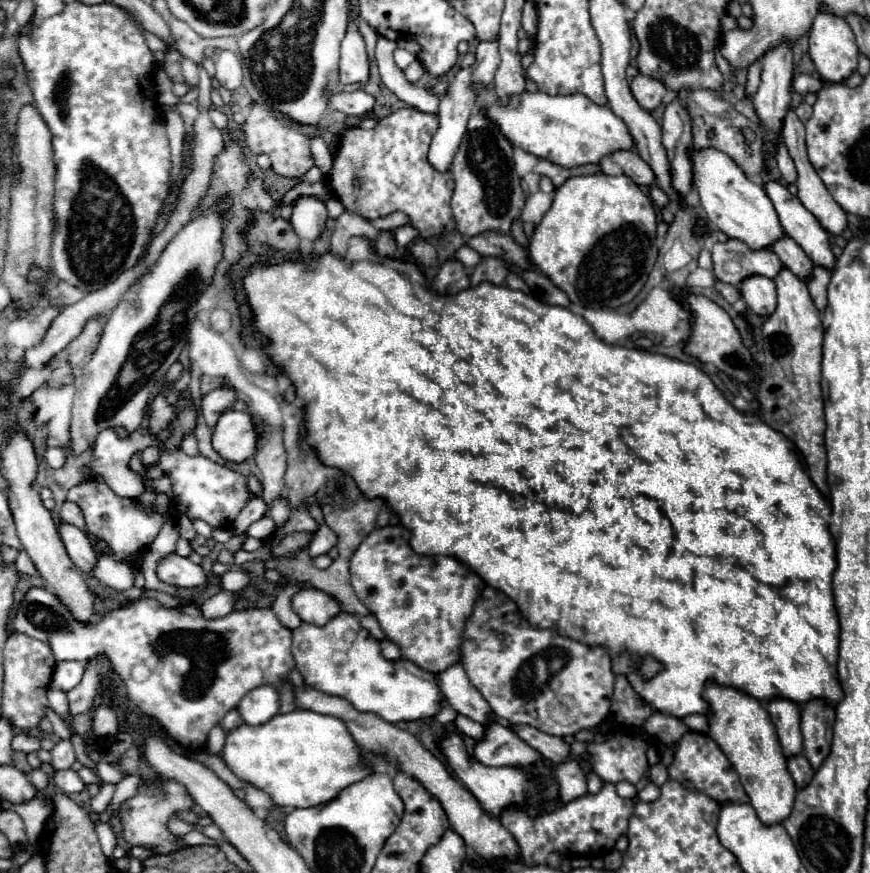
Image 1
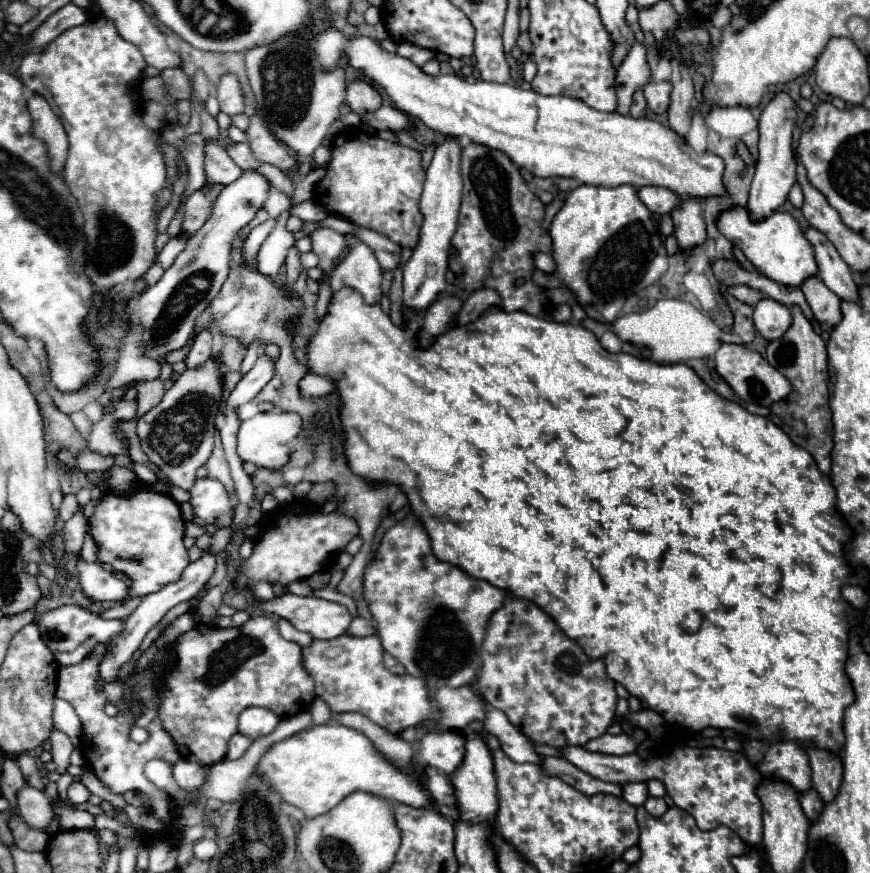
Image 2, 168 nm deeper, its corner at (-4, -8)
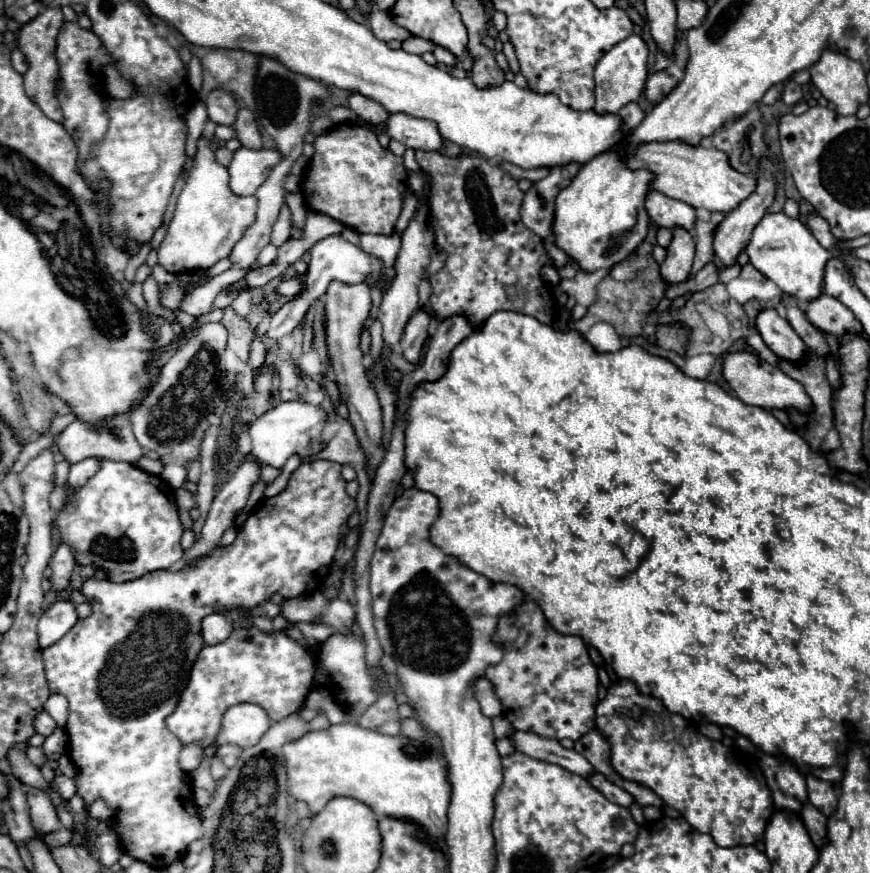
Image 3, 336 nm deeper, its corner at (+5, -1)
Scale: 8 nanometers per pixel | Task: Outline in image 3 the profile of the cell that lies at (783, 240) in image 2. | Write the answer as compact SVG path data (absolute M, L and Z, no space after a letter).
M770 213L756 225L746 253L750 257L750 263L762 275L774 281L782 289L782 293L792 295L800 303L814 301L822 295L824 269L826 263L834 257L816 241L812 231L802 221L790 219L784 213Z

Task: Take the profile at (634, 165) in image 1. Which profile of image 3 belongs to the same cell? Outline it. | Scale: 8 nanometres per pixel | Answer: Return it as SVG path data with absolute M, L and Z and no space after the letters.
M652 191L652 193L648 193L646 209L648 209L650 219L658 227L666 227L666 229L682 227L686 231L694 229L696 209L684 201L676 201L676 199L666 197L658 191Z

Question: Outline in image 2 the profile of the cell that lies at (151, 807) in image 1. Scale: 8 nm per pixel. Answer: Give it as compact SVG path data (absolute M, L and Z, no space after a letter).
M179 760L175 766L173 766L173 778L177 780L177 784L191 792L191 790L197 790L203 780L205 780L205 770L201 764L193 764L189 760Z

